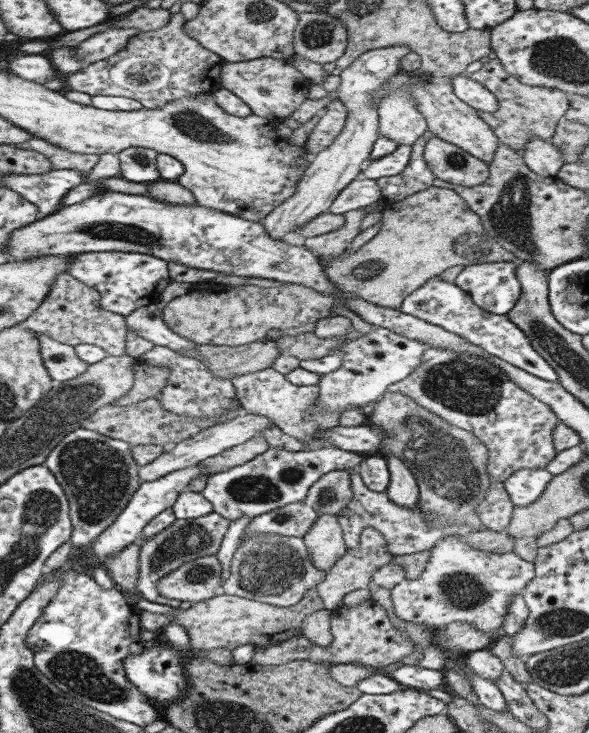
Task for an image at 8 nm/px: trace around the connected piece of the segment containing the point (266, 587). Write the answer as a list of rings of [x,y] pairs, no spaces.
[[[251,534],[242,540],[230,566],[230,577],[221,592],[276,607],[294,607],[312,588],[326,580],[328,573],[316,569],[303,537]]]

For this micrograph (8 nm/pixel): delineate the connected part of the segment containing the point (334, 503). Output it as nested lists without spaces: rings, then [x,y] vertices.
[[[347,469],[331,470],[310,487],[304,501],[322,515],[337,515],[353,498],[349,482]]]

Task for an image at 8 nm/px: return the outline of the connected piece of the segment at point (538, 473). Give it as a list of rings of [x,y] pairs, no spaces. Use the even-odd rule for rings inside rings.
[[[520,469],[503,483],[514,507],[531,505],[548,486],[553,475],[546,469]]]

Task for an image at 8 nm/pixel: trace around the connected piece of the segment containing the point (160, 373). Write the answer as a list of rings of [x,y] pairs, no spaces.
[[[136,363],[134,368],[134,384],[124,395],[111,402],[118,406],[128,406],[143,400],[156,397],[165,387],[169,377],[166,368],[149,367],[146,363]]]

